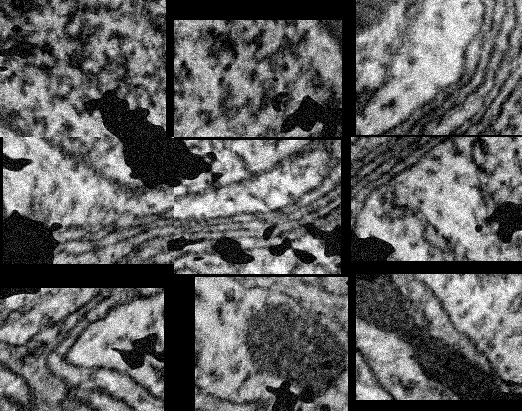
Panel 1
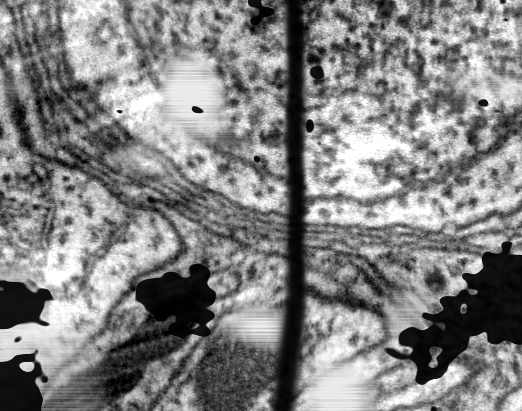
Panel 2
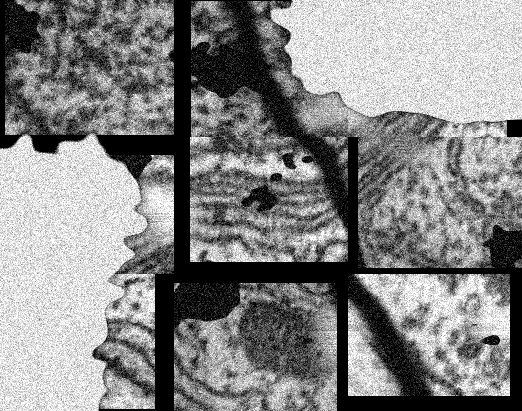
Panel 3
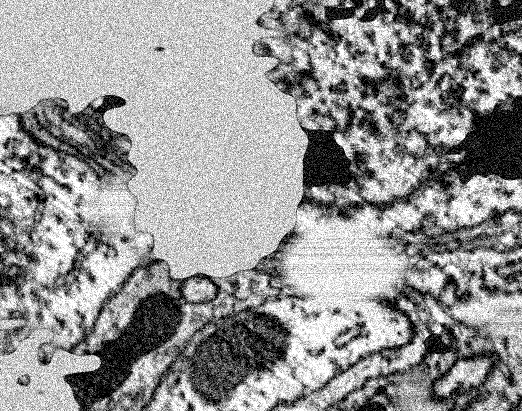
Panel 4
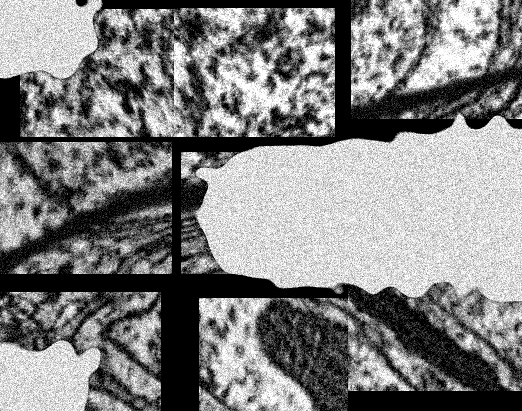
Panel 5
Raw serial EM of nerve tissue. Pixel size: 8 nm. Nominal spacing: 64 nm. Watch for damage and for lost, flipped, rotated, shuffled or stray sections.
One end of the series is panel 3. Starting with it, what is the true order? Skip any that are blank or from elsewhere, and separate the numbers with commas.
3, 1, 4, 2, 5

